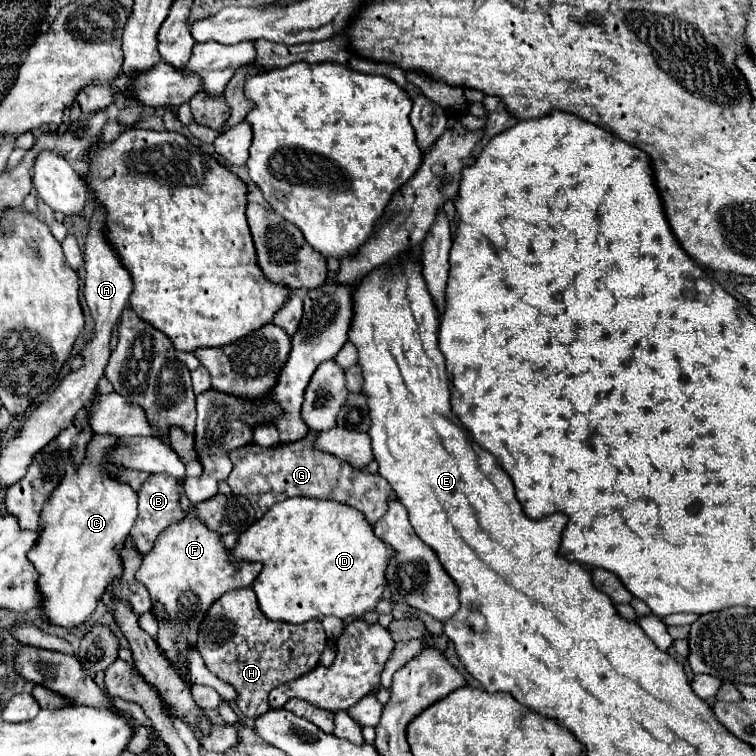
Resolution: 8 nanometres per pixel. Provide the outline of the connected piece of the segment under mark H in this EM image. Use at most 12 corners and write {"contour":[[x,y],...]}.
{"contour":[[252,588],[216,600],[198,632],[206,668],[250,718],[318,666],[320,620],[266,620]]}

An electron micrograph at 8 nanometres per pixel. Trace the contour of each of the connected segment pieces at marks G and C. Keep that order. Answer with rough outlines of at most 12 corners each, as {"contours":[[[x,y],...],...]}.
{"contours":[[[312,436],[230,456],[226,482],[256,518],[306,496],[348,504],[370,524],[394,490],[314,450]],[[94,436],[42,510],[40,614],[76,628],[122,576],[138,516]]]}

